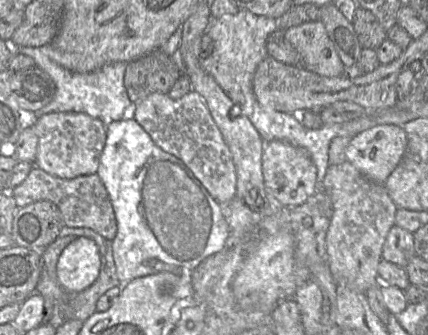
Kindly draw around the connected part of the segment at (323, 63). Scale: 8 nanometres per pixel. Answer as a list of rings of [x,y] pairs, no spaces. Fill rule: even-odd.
[[[321,20],[305,22],[284,32],[286,39],[299,52],[302,67],[325,77],[344,74],[345,65]]]

